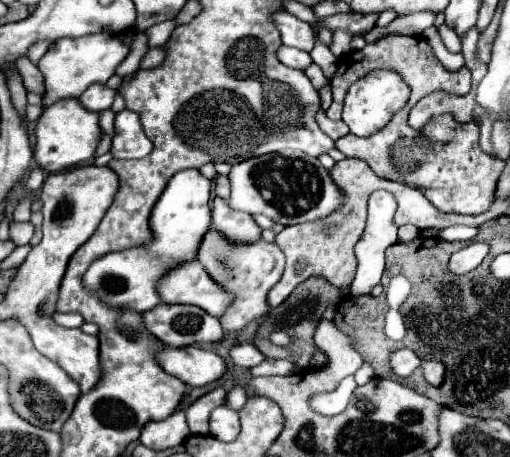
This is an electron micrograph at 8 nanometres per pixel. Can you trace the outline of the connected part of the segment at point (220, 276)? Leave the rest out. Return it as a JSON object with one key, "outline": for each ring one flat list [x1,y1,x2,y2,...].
{"outline":[[212,226,206,232,206,238,202,238,200,242,196,260,206,268,210,276,214,276,214,282,218,282,228,294,232,294,230,306,226,308,222,318,218,318,224,330,238,332,250,320,260,318,268,312,266,294,282,278,282,270,284,270,284,254,276,244,264,240,248,242,248,244,226,242,226,238,222,238,222,234]]}

